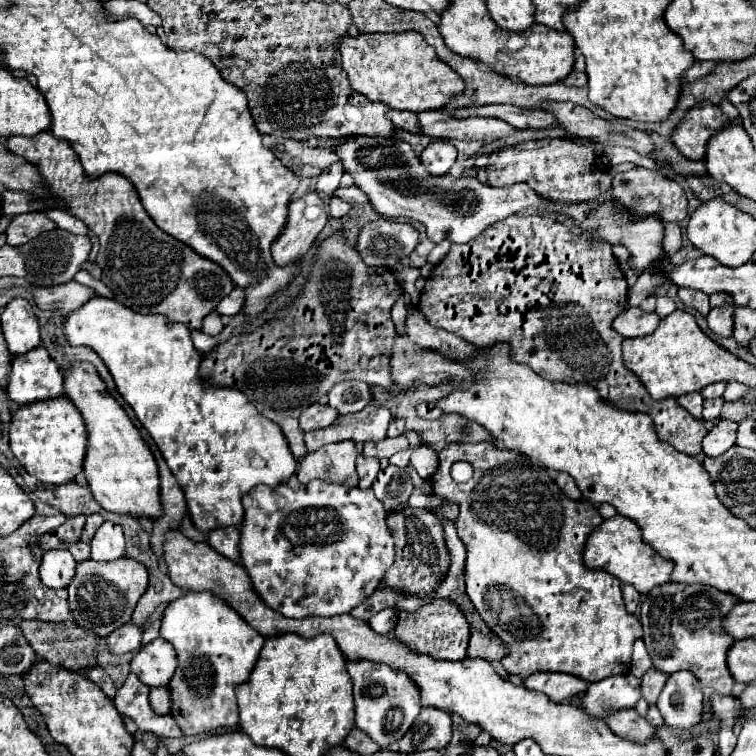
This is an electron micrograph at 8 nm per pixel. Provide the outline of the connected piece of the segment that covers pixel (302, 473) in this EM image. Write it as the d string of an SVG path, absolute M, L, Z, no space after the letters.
M353 441L325 445L299 461L297 479L299 483L309 483L311 479L325 479L325 481L337 481L343 485L357 487L359 483L355 471L357 455L359 451Z

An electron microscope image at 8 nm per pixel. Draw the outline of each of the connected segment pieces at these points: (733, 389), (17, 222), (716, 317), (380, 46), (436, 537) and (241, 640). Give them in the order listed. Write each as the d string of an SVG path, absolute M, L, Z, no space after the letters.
M731 381L731 383L727 383L727 389L725 389L725 393L723 393L723 399L725 399L725 401L735 401L735 399L747 395L747 393L749 393L749 389L747 389L745 385Z
M23 213L15 215L5 231L9 245L25 245L29 239L55 229L57 225L45 213Z
M723 293L711 295L711 311L707 315L709 329L719 337L731 337L733 335L733 311L735 305L725 297Z
M361 33L357 37L341 39L343 69L349 75L351 87L371 101L385 103L393 109L407 109L413 113L437 111L449 105L455 95L465 91L463 79L443 63L435 49L427 45L421 33Z
M405 507L401 513L387 515L387 527L395 539L395 563L391 565L391 569L387 569L381 583L405 595L417 595L417 597L431 595L445 579L451 565L443 525L427 509Z
M185 593L185 597L173 601L173 605L167 605L161 619L161 637L175 647L179 659L177 673L169 683L169 691L173 701L171 715L181 731L185 735L201 735L221 727L239 725L235 687L249 681L265 639L259 633L253 633L253 629L249 629L245 621L241 621L241 617L229 609L229 605L221 605L221 601L217 601L217 597L209 597L209 593Z

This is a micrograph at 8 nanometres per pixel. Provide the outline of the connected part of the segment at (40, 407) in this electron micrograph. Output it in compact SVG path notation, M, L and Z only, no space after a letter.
M67 397L53 401L41 401L23 405L13 413L13 425L9 427L11 451L25 467L25 471L37 477L41 483L63 485L83 473L83 461L87 453L87 431L85 421L75 405Z

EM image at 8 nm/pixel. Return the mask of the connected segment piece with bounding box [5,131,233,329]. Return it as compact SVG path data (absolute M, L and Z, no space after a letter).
M51 131L35 137L9 137L5 143L11 153L35 165L49 193L65 203L63 207L97 235L101 281L121 305L141 315L165 315L169 325L183 323L189 329L201 329L203 319L231 293L233 283L217 263L199 257L153 223L129 179L117 177L117 173L107 173L101 179L85 177L75 151L67 141L53 137Z

